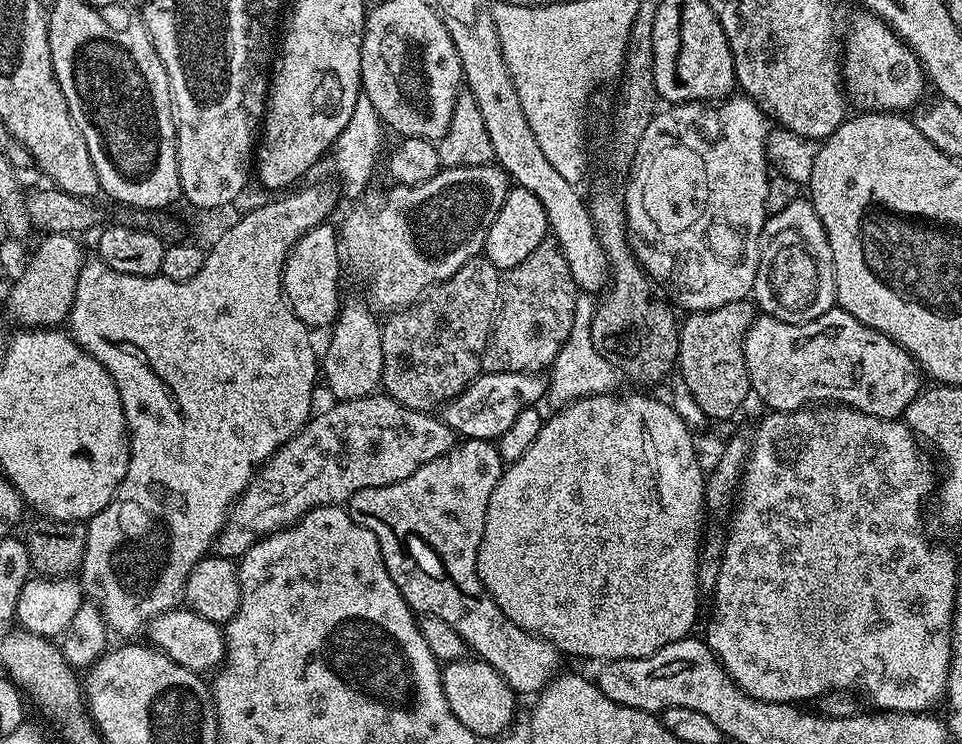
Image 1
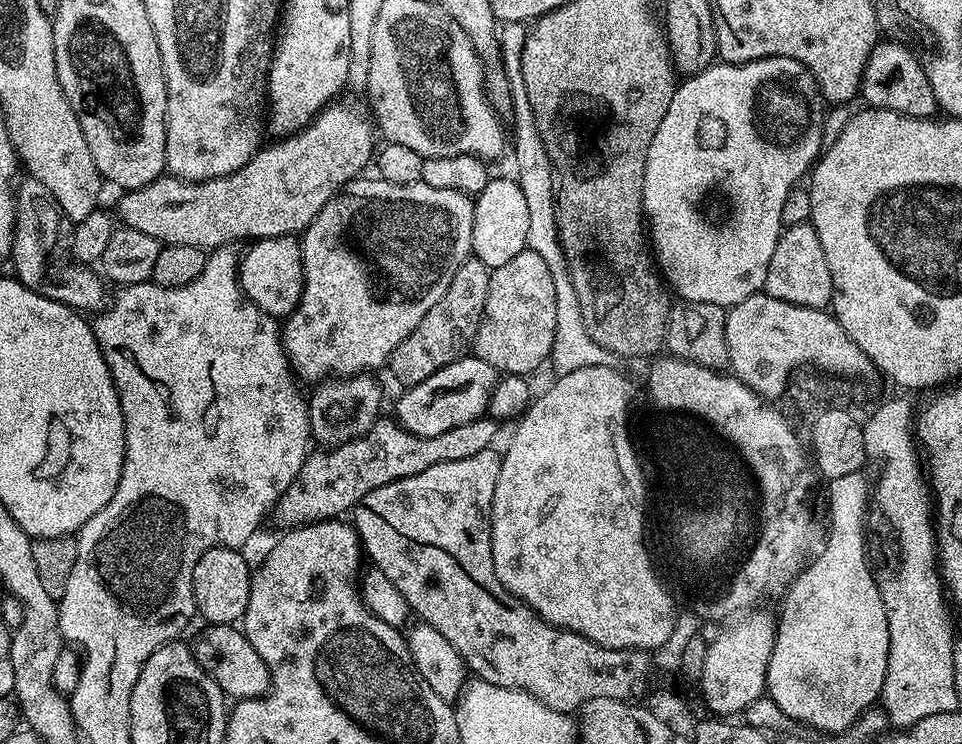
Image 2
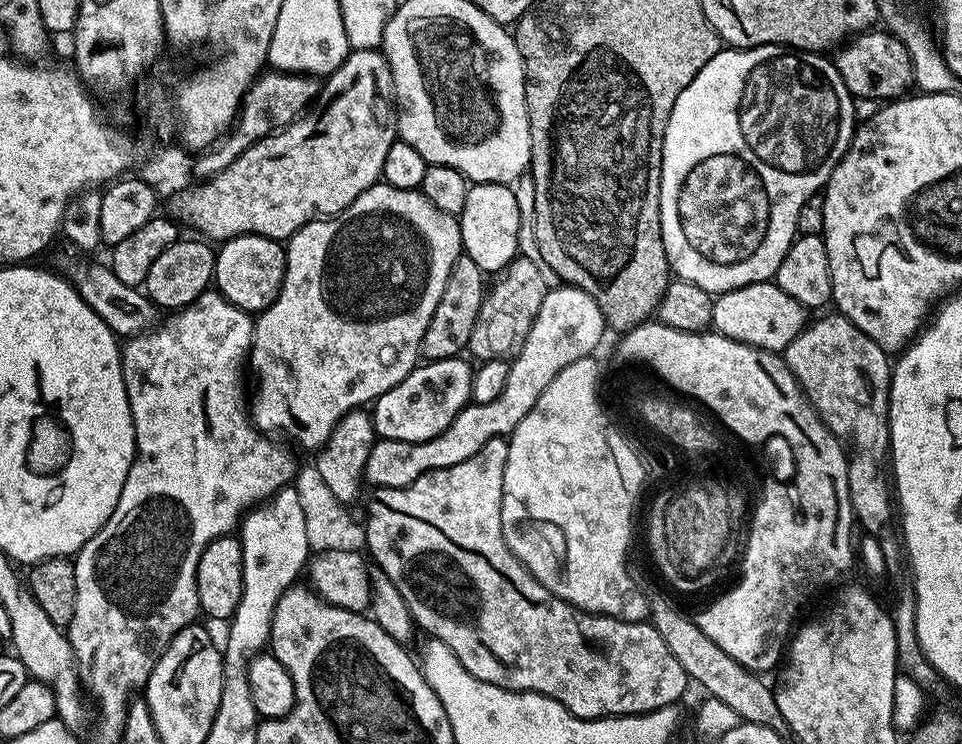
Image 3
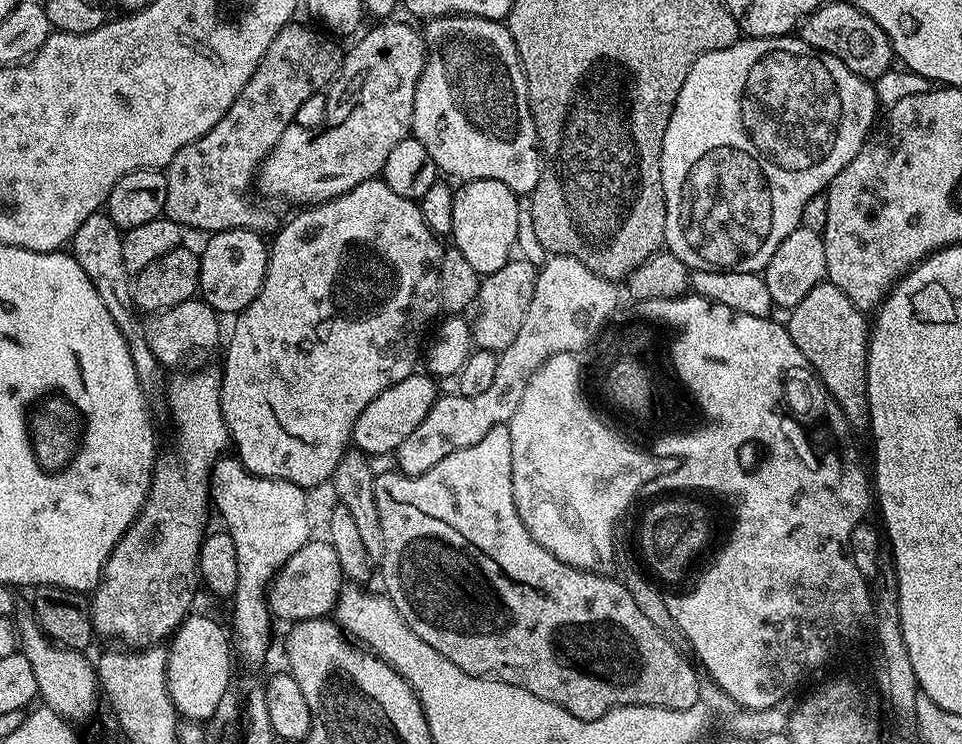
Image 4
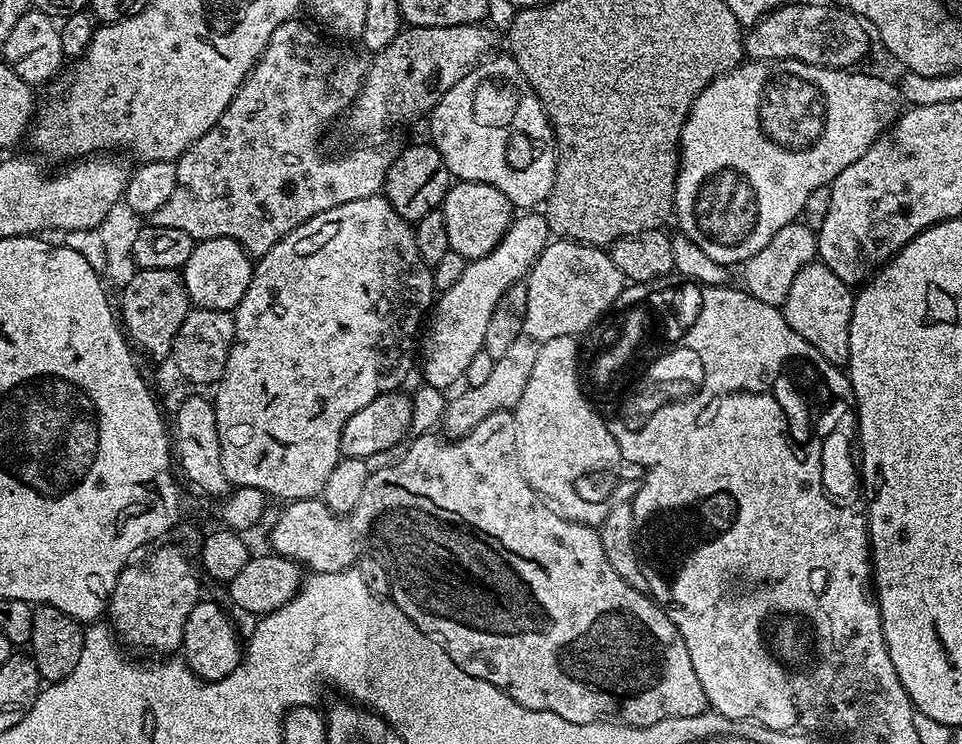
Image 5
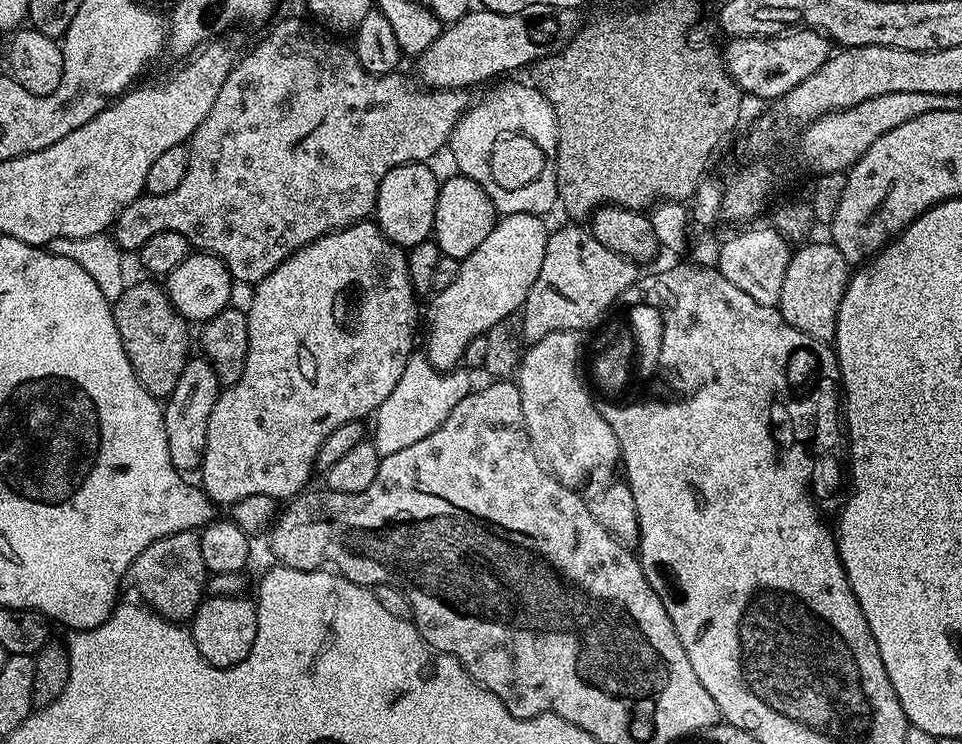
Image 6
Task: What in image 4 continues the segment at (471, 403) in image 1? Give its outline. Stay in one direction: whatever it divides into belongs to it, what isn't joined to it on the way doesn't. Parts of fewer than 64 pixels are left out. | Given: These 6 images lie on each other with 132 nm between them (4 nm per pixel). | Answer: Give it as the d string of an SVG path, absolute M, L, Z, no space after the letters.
M420 375L407 376L402 378L402 382L382 390L382 394L378 394L378 398L374 398L370 406L362 410L362 414L358 414L352 427L351 443L359 451L372 458L384 456L387 452L389 455L411 434L414 426L422 423L428 411L434 406L438 389L436 389L437 381L431 375Z

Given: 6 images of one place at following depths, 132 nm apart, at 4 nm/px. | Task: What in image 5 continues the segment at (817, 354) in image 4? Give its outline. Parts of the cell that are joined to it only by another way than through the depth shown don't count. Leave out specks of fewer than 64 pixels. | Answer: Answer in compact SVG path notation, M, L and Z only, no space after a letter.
M813 262L802 266L798 270L798 275L794 277L794 282L790 286L790 294L786 294L786 302L782 306L782 311L786 322L790 322L790 330L795 330L797 334L802 334L810 346L819 353L821 360L828 360L837 366L847 365L848 351L850 350L850 314L852 313L852 302L854 299L853 289L834 270L830 270L824 264Z

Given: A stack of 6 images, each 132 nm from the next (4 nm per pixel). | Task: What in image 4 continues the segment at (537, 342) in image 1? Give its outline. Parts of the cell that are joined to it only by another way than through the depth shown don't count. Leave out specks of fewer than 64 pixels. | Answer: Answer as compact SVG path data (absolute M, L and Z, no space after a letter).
M513 258L502 266L502 270L494 270L481 279L480 292L476 296L476 321L473 319L470 324L471 339L479 351L499 354L514 342L526 318L526 310L530 310L530 298L534 298L537 271L537 265L529 260Z

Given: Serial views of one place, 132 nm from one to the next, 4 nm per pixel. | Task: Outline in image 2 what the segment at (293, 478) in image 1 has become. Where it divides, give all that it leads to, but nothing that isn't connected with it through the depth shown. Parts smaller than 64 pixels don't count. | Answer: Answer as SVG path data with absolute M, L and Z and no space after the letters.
M381 418L367 434L356 440L337 444L327 450L313 451L308 461L302 466L298 482L290 485L280 496L280 501L274 509L274 520L276 516L277 522L282 526L281 529L291 530L309 522L343 517L351 513L357 502L366 498L366 494L370 494L370 490L378 490L378 486L386 486L410 474L422 474L422 470L430 470L430 466L438 466L438 462L459 462L461 458L470 458L478 454L478 450L493 447L497 443L496 428L498 428L497 421L481 418L474 422L466 422L466 426L454 426L454 430L446 430L442 434L419 436L410 434L397 424L395 419Z

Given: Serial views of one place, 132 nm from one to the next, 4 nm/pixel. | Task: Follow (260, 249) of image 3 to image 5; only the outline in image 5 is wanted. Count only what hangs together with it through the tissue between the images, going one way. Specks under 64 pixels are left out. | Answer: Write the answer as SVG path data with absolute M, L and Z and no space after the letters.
M210 238L193 243L190 258L186 258L182 269L189 301L198 308L232 312L250 286L253 267L253 257L234 238Z

